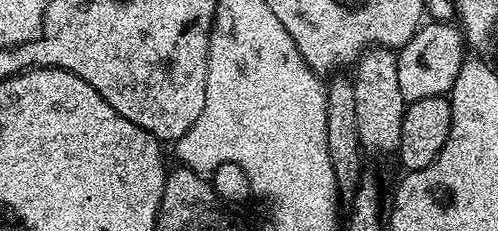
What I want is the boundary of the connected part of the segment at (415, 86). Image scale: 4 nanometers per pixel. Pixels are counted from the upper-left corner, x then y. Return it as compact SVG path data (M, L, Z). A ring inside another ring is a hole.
M428 21L420 26L414 37L410 37L410 41L399 48L396 57L398 85L402 89L405 104L422 101L426 97L447 96L458 78L458 69L462 69L465 54L466 39L455 22Z

